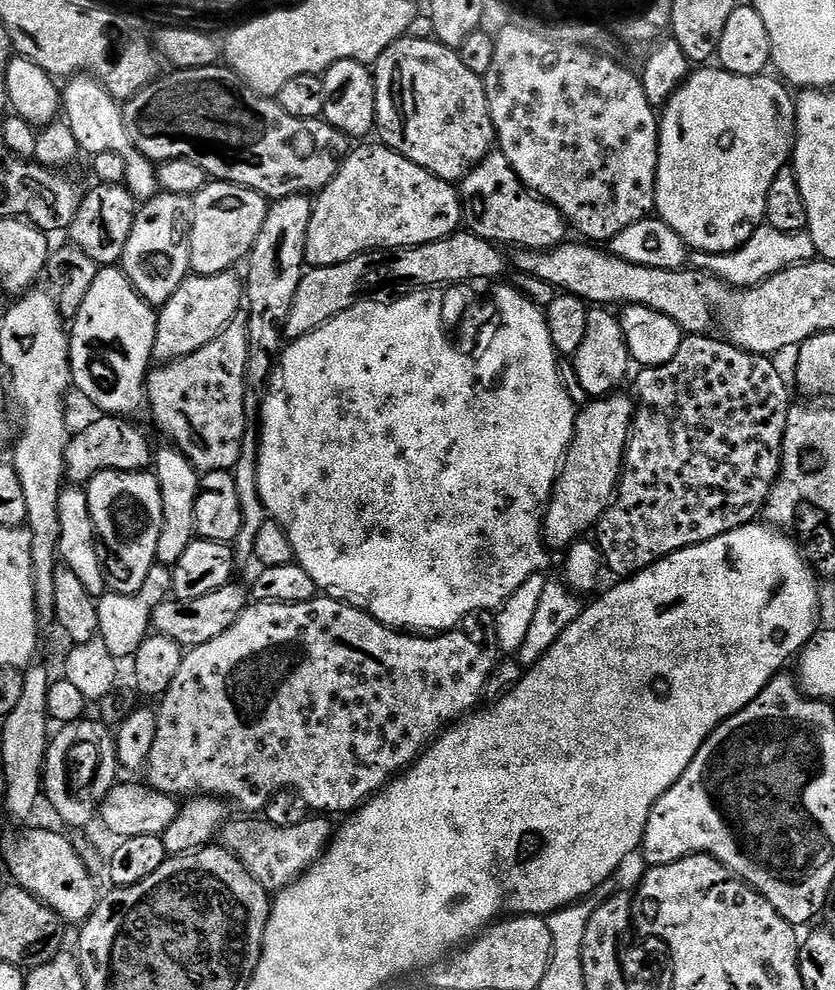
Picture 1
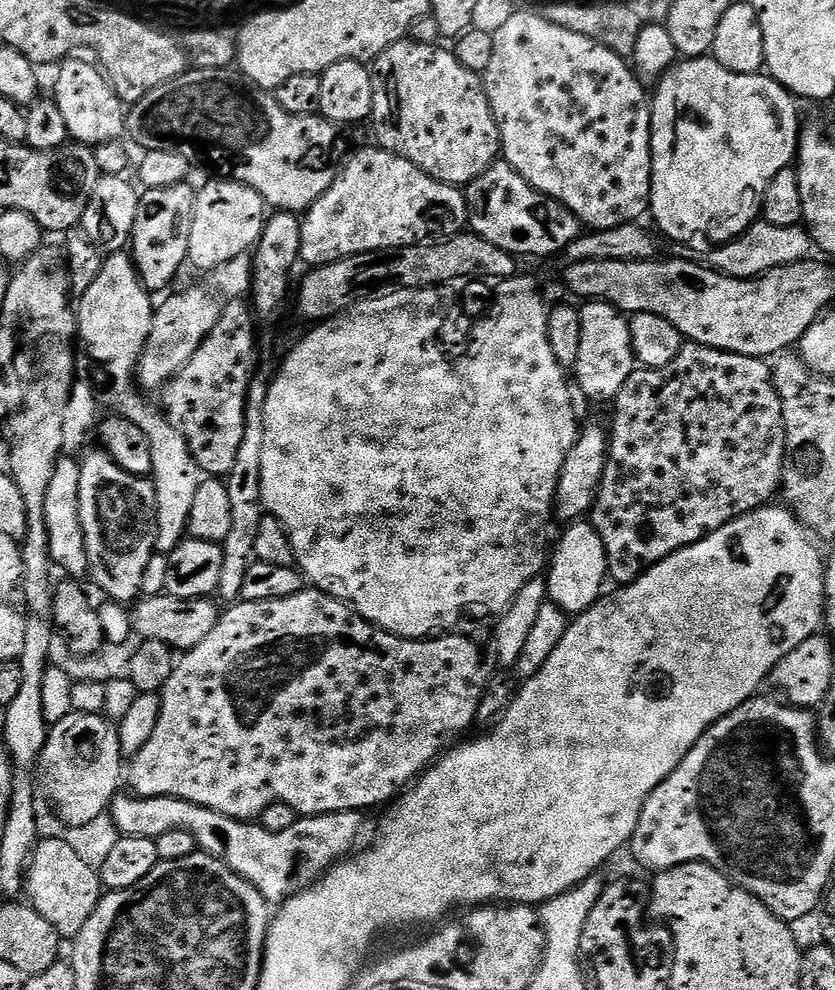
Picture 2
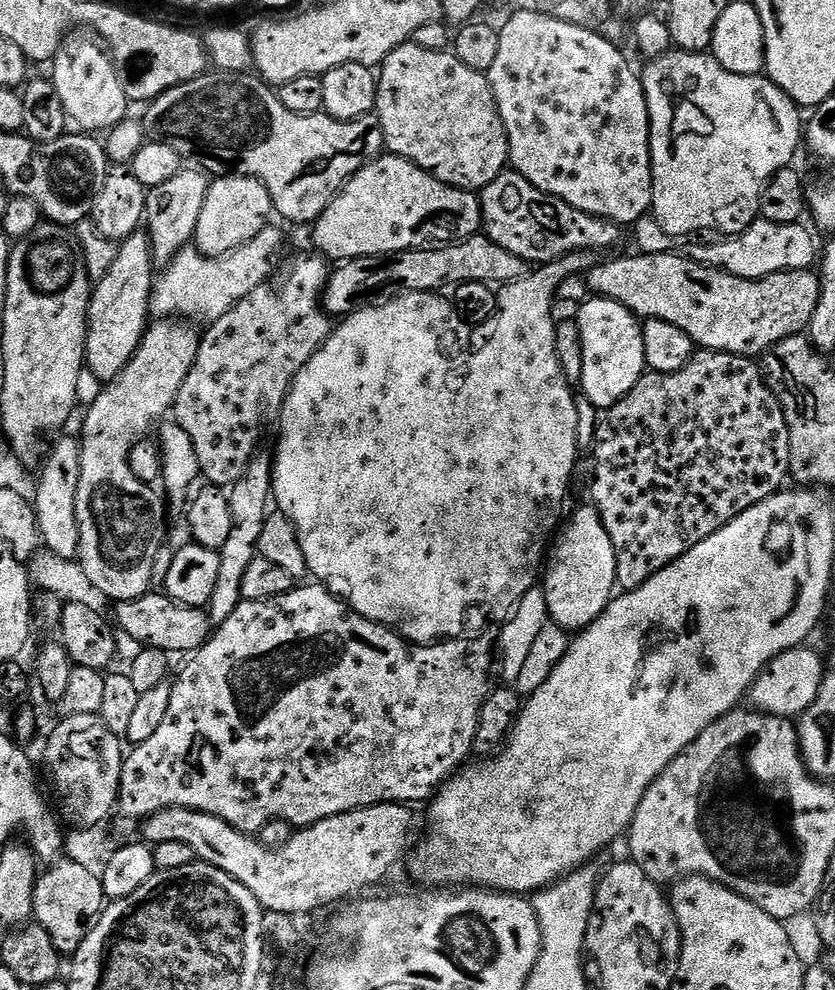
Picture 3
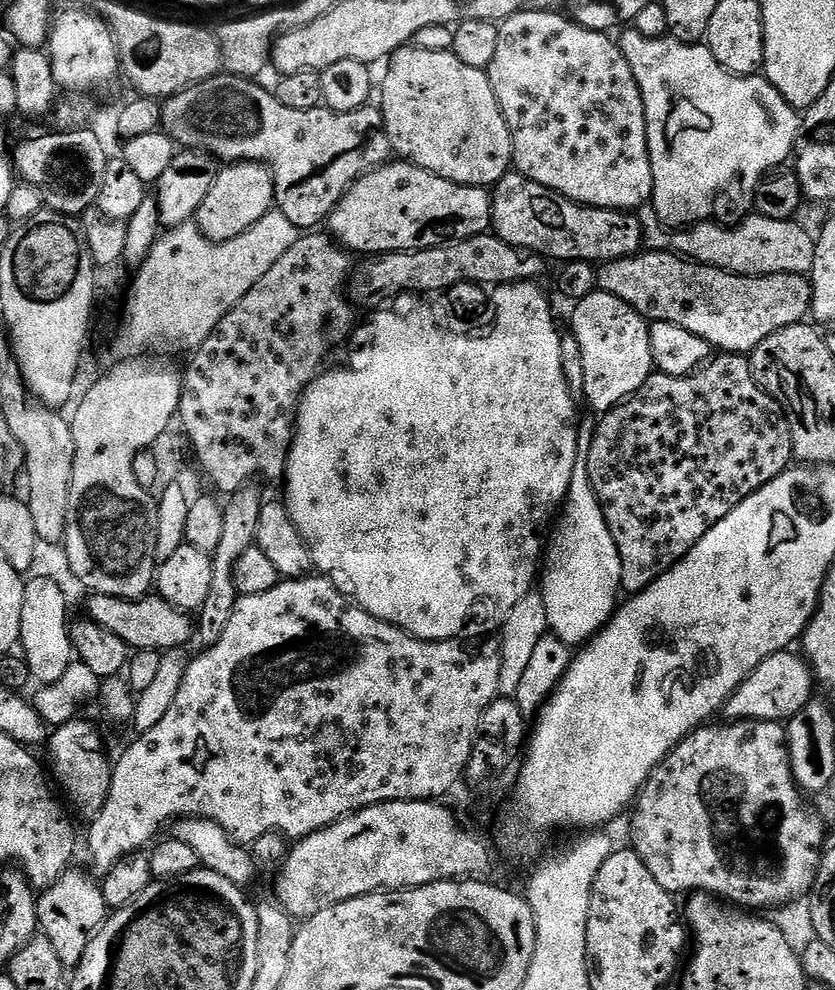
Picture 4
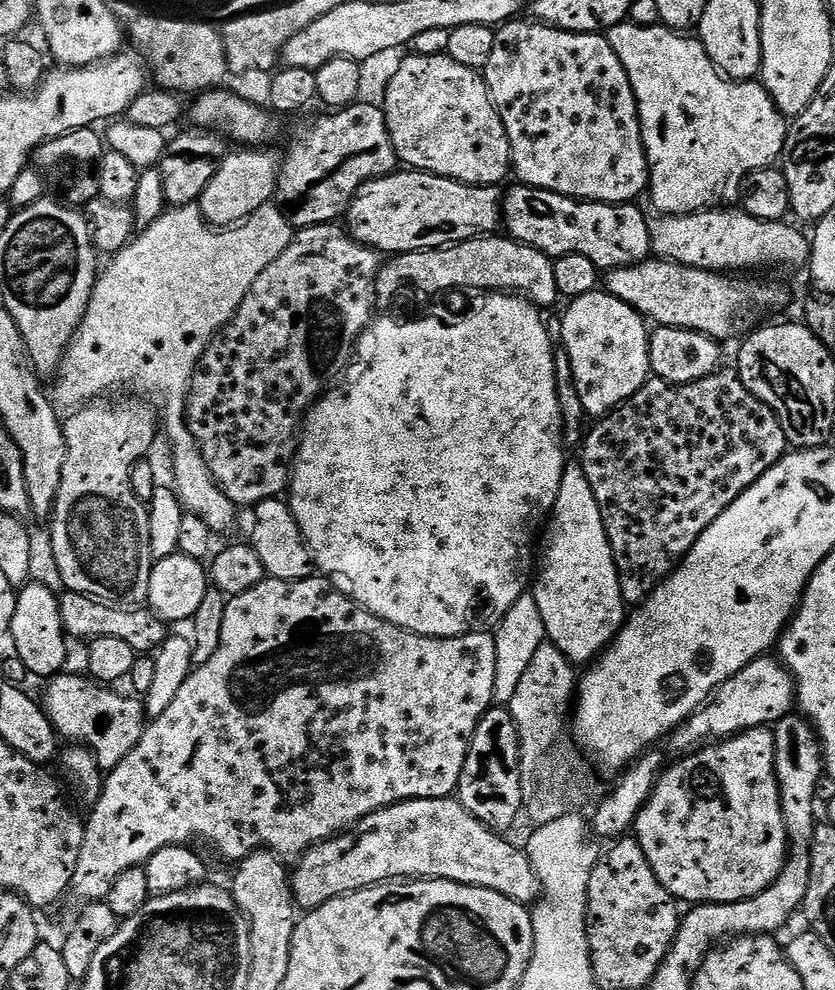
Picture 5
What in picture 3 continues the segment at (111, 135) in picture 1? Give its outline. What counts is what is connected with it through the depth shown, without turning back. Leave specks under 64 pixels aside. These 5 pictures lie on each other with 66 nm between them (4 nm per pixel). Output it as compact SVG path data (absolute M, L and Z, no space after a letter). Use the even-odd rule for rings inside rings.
M65 39L64 45L56 51L56 59L51 61L52 85L58 98L62 98L69 121L80 127L77 129L88 134L107 133L108 129L118 126L118 122L129 115L130 101L124 81L111 55L95 39L72 39Z

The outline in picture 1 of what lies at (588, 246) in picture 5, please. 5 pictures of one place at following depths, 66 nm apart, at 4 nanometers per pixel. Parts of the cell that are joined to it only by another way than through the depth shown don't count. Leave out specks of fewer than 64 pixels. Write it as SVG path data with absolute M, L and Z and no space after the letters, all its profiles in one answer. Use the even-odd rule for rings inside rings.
M498 150L489 152L485 160L478 162L478 166L459 181L458 191L460 203L464 205L463 223L467 231L497 246L516 244L512 246L517 249L547 250L557 248L569 239L570 228L564 215L547 200L529 192Z

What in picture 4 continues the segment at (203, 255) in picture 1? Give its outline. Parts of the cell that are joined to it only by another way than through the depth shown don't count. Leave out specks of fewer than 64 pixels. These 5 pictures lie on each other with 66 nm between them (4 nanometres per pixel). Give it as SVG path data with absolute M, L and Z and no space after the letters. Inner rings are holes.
M251 162L228 164L225 169L225 172L224 169L217 171L214 186L210 186L210 194L206 194L206 202L202 202L202 206L196 211L194 217L194 223L199 228L200 233L207 240L213 240L216 244L221 244L232 238L238 238L238 234L250 230L250 226L254 226L254 222L258 222L265 214L273 211L276 199L272 173L263 164L253 164Z

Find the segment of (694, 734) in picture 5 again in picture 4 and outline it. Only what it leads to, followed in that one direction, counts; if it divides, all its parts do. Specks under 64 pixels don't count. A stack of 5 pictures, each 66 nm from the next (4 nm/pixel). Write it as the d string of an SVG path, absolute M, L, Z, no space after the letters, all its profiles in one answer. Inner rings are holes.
M785 650L778 654L770 654L762 662L758 662L756 669L749 674L746 682L730 694L730 698L724 704L722 716L725 721L735 722L737 720L775 720L787 722L798 714L813 699L814 677L812 669L809 668L807 660L803 655L795 651Z

